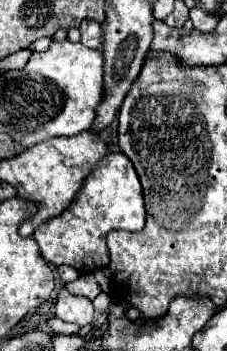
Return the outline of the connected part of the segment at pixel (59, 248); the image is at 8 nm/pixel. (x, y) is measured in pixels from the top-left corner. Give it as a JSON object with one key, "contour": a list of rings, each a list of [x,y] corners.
{"contour":[[[109,153],[85,179],[77,199],[71,203],[61,217],[53,217],[37,227],[33,237],[39,243],[41,255],[55,267],[71,265],[79,273],[107,267],[107,245],[105,235],[113,229],[141,231],[145,225],[145,205],[139,177],[131,161],[123,153]]]}

